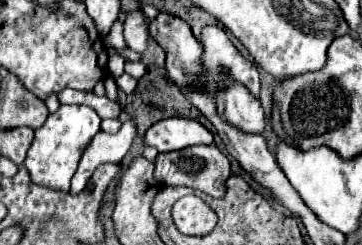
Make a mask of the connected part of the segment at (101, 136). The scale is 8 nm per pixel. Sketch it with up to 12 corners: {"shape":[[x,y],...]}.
{"shape":[[135,120],[117,134],[99,130],[83,150],[71,194],[99,164],[121,162],[137,136]]}

